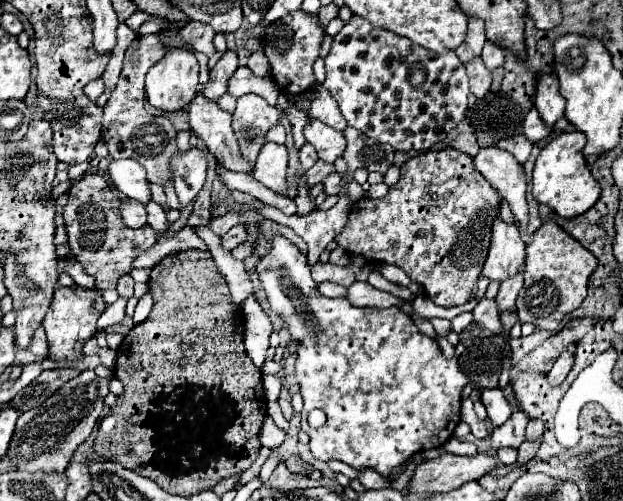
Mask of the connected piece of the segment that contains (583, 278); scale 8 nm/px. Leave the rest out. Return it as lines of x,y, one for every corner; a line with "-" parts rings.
552,221
534,231
532,241
526,245
526,253
524,287
518,295
518,321
556,331
564,317
584,301
588,279
594,273
598,261
572,235

